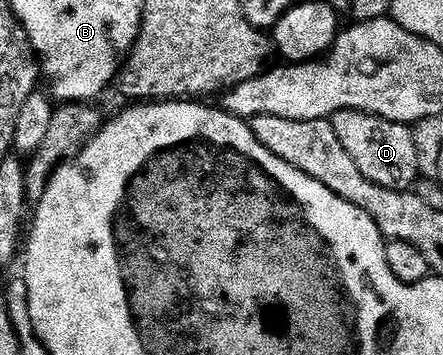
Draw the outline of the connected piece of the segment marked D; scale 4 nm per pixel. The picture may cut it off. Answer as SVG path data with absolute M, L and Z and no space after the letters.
M353 109L338 111L330 120L334 127L334 135L338 135L338 143L346 147L346 155L354 159L358 171L362 171L366 179L387 189L401 191L411 190L416 185L422 173L420 153L416 150L416 137L409 126Z

